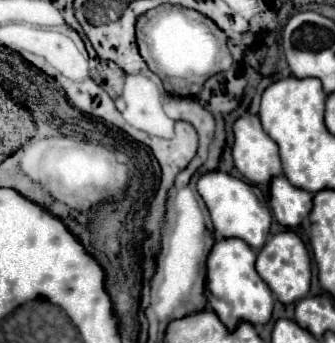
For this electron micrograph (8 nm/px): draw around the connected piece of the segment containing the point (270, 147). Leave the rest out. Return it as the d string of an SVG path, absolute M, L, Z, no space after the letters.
M245 114L245 116L237 118L235 124L233 124L233 134L235 134L233 160L235 160L235 166L239 168L239 172L249 182L253 182L253 184L267 184L271 180L271 176L279 176L281 174L281 160L279 160L277 144L261 128L259 116Z

